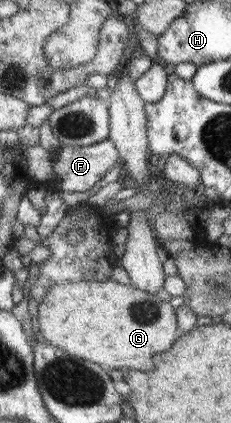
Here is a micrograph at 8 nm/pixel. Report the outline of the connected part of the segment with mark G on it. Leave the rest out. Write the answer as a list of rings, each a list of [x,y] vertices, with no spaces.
[[[79,281],[56,284],[38,306],[38,323],[45,341],[106,370],[153,370],[153,354],[167,352],[185,333],[179,330],[175,308],[170,302],[162,302],[157,294],[112,281]]]

